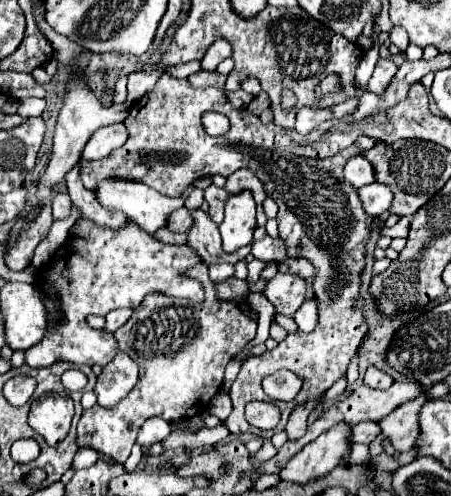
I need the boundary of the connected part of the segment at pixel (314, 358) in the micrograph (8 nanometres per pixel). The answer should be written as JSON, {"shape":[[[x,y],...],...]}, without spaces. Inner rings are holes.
{"shape":[[[163,74],[153,92],[145,94],[143,100],[131,108],[125,126],[129,128],[129,138],[121,148],[113,150],[101,160],[81,162],[81,180],[85,188],[95,190],[99,180],[121,178],[143,182],[167,196],[179,198],[185,188],[201,176],[221,174],[227,178],[239,168],[249,168],[263,182],[267,196],[279,206],[279,236],[287,246],[287,254],[291,258],[307,258],[315,266],[317,274],[313,276],[313,296],[319,302],[317,326],[309,334],[301,330],[287,334],[287,338],[279,342],[275,350],[269,350],[257,358],[249,358],[241,366],[237,380],[229,389],[233,411],[225,420],[225,426],[231,434],[253,432],[245,418],[247,403],[259,400],[274,404],[274,400],[262,389],[265,376],[283,368],[299,374],[299,368],[303,368],[303,388],[297,398],[293,402],[275,402],[281,410],[281,420],[273,432],[281,432],[297,404],[321,396],[337,378],[345,374],[349,360],[357,352],[357,346],[367,332],[359,290],[361,272],[365,268],[365,246],[369,242],[369,232],[375,218],[363,212],[363,206],[357,198],[357,188],[347,184],[343,176],[343,164],[347,164],[351,156],[367,152],[375,140],[359,136],[353,146],[331,158],[301,158],[275,148],[273,140],[275,134],[281,132],[279,124],[263,124],[253,112],[245,108],[233,108],[223,88],[193,88],[189,80],[177,80],[169,74]],[[205,110],[223,112],[231,120],[231,130],[225,136],[205,134],[201,128],[201,114]]]}

